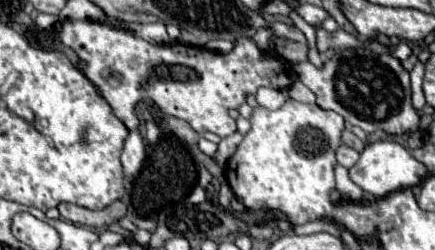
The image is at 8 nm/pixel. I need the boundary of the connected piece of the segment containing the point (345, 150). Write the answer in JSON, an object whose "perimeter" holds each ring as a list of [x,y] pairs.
{"perimeter":[[[341,145],[341,147],[337,149],[337,163],[343,165],[345,169],[351,169],[357,161],[359,161],[359,153],[357,153],[355,149],[351,149],[351,147],[347,147],[347,145]]]}

